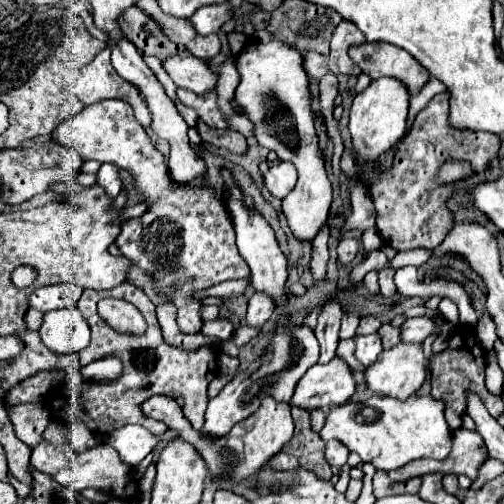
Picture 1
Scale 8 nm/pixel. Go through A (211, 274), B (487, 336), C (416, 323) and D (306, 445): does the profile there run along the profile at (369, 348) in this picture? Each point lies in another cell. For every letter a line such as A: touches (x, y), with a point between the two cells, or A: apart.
A: apart
B: apart
C: apart
D: apart

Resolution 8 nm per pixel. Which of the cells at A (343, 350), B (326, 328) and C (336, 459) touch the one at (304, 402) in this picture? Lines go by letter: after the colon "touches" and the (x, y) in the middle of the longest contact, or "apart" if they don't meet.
A: touches (344, 361)
B: touches (326, 362)
C: apart

